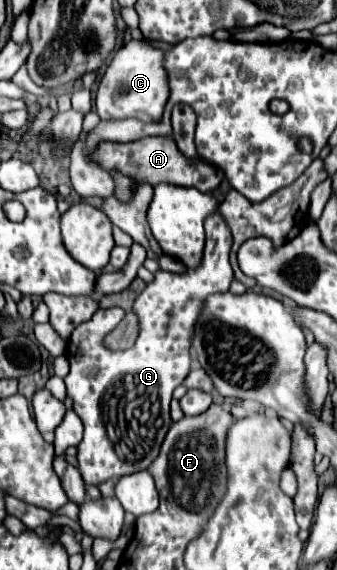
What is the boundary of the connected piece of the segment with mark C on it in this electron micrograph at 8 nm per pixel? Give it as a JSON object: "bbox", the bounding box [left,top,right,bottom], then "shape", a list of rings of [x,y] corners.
{"bbox":[96,41,168,123],"shape":[[[130,41],[122,49],[118,49],[108,65],[98,93],[96,93],[96,113],[100,119],[128,119],[134,117],[144,123],[160,121],[162,109],[168,99],[168,83],[166,71],[162,69],[164,51],[154,49],[148,41]]]}

